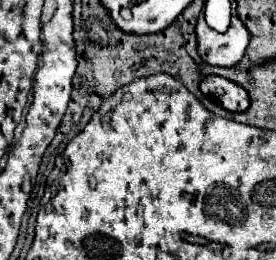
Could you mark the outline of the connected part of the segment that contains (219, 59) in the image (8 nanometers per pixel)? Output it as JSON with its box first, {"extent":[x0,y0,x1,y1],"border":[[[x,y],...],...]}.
{"extent":[197,16,249,66],"border":[[[231,16],[231,26],[225,34],[211,30],[203,18],[197,22],[197,52],[205,64],[235,66],[249,44],[249,32],[237,16]]]}

